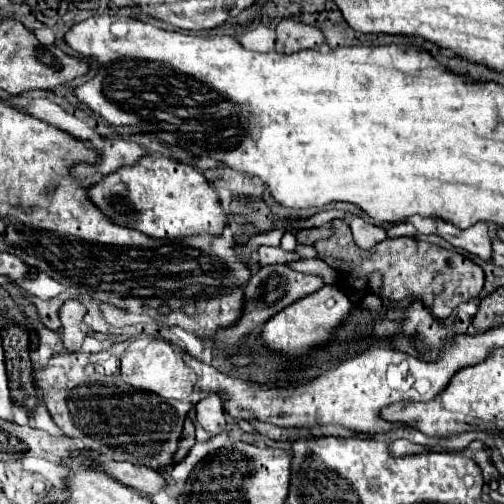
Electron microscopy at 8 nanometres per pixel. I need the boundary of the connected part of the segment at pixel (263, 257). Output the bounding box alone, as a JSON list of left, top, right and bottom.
[259,246,299,266]

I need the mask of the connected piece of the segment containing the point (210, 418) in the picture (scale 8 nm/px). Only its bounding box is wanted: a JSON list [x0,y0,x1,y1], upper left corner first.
[195,394,225,434]

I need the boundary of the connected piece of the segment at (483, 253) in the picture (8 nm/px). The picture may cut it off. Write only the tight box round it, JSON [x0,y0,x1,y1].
[437,220,493,262]

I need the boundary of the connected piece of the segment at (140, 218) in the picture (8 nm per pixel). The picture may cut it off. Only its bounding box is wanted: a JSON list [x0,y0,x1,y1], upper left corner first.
[89,156,227,238]

